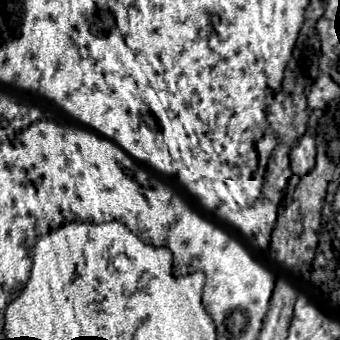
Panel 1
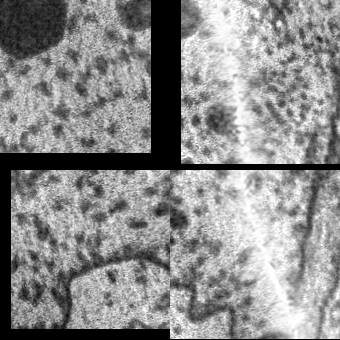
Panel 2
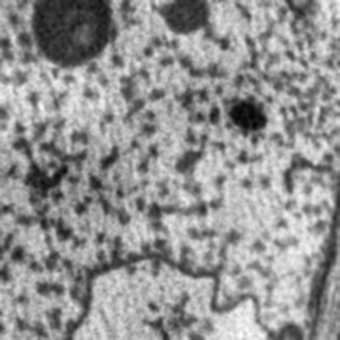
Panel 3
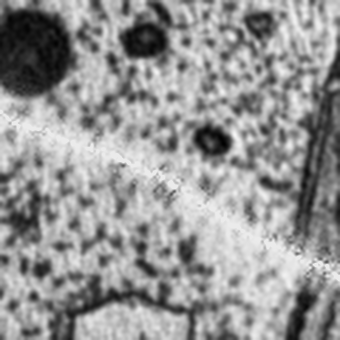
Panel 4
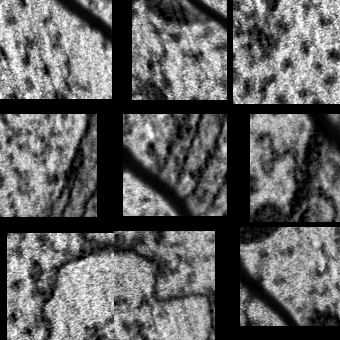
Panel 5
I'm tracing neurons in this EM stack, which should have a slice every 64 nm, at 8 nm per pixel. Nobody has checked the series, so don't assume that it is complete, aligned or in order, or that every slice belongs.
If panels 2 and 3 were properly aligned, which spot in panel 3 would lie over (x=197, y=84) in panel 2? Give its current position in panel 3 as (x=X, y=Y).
(x=211, y=74)

